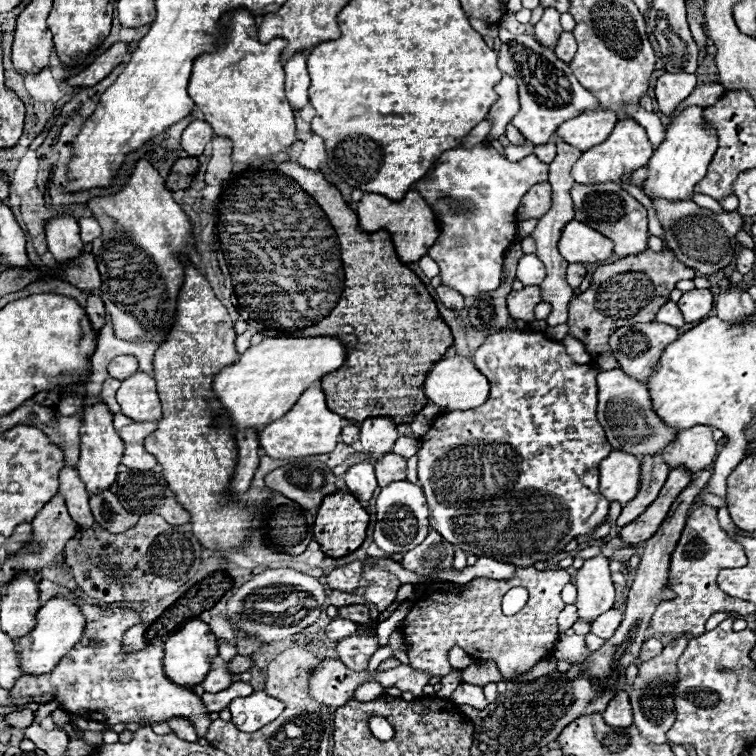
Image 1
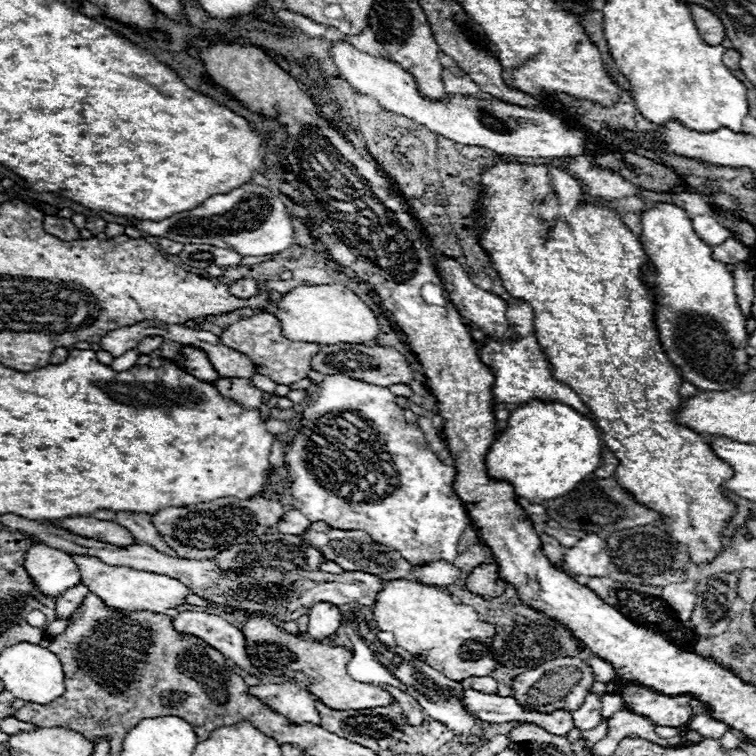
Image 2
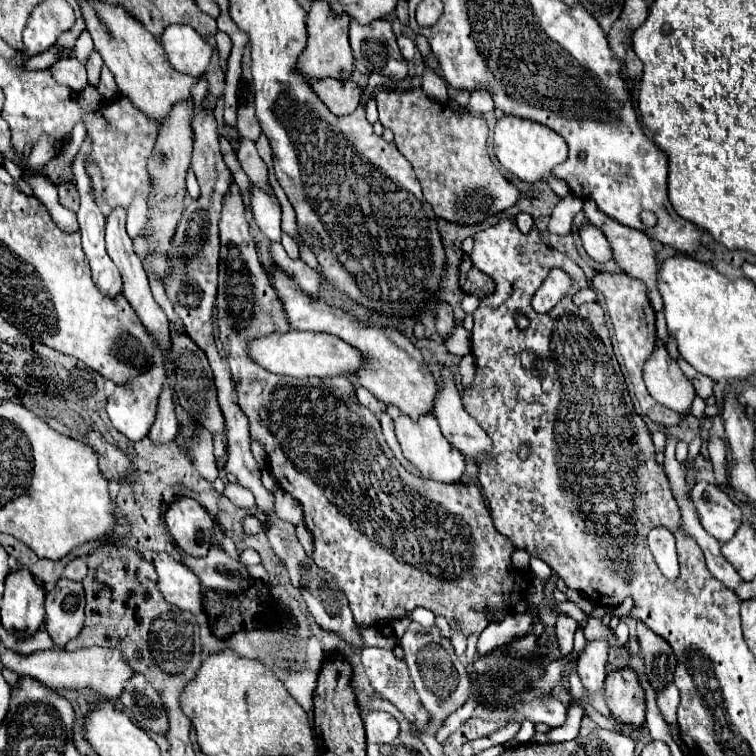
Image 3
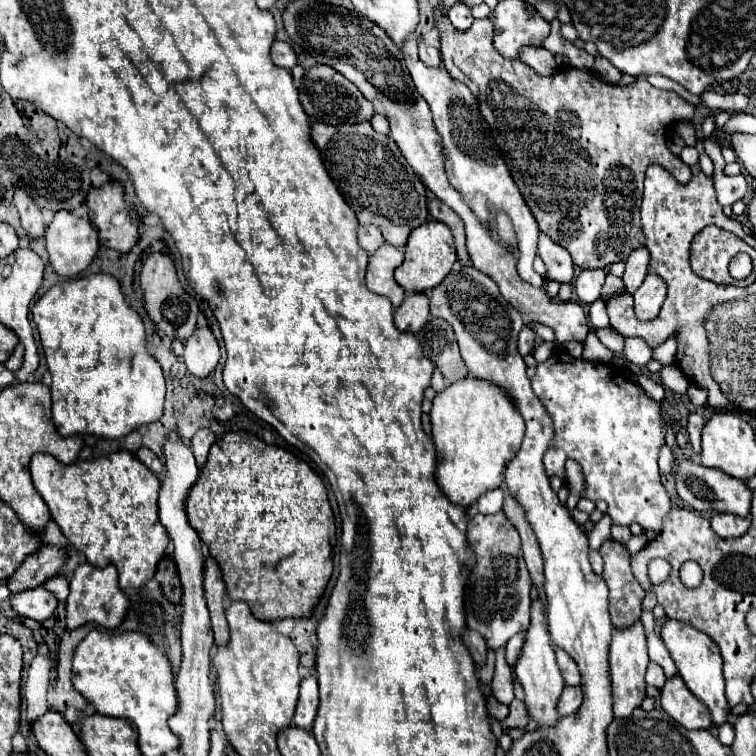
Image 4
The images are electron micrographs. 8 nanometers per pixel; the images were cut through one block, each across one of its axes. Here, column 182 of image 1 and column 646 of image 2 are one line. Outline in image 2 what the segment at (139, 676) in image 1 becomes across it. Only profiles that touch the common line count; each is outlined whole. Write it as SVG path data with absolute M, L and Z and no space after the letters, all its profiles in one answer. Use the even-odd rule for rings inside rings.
M624 682L624 688L620 696L626 702L626 708L634 714L640 714L648 718L654 726L682 726L688 724L696 710L688 706L690 696L666 696L660 692L654 692L652 688L646 688L642 684Z

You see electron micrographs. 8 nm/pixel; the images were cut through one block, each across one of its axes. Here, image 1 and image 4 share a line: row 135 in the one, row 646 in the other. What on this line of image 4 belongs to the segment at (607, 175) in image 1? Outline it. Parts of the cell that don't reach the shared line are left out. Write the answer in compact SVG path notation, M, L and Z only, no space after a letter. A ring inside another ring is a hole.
M634 624L626 630L612 632L610 644L610 680L612 680L612 696L614 696L614 716L628 718L634 708L642 704L646 698L646 666L648 666L648 650L646 650L646 636L642 624Z

